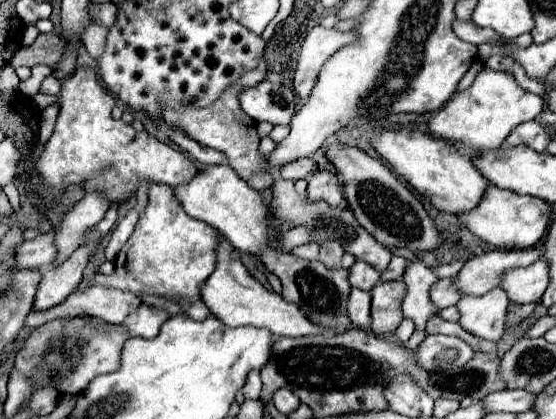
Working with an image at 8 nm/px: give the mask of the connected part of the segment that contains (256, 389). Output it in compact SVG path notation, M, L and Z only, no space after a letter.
M251 371L247 377L247 385L243 387L243 395L245 395L245 399L259 399L259 393L261 393L259 371Z

